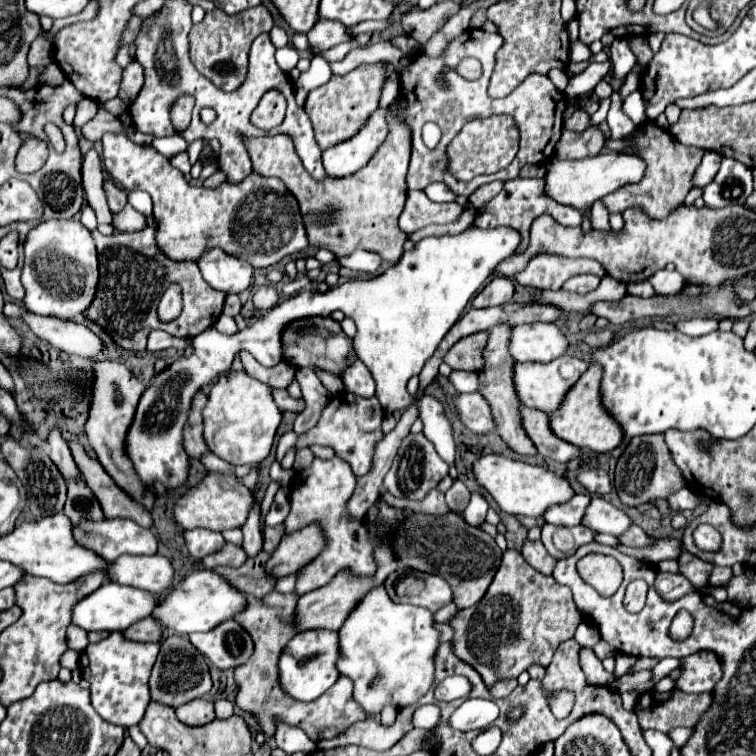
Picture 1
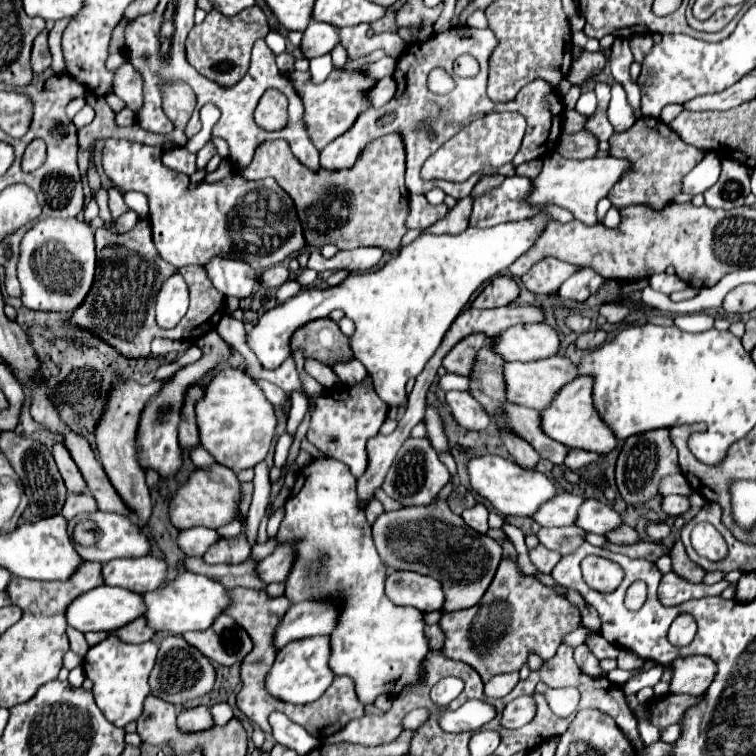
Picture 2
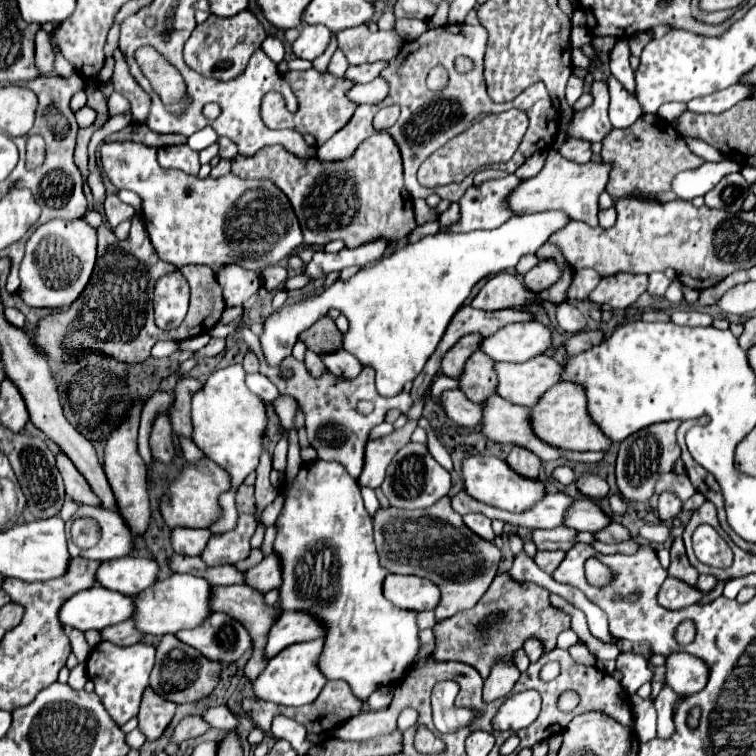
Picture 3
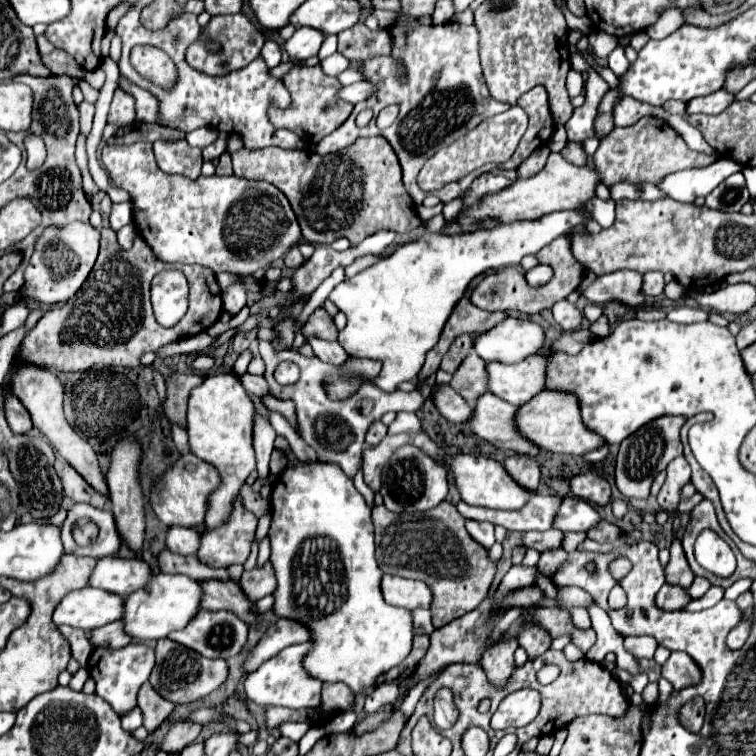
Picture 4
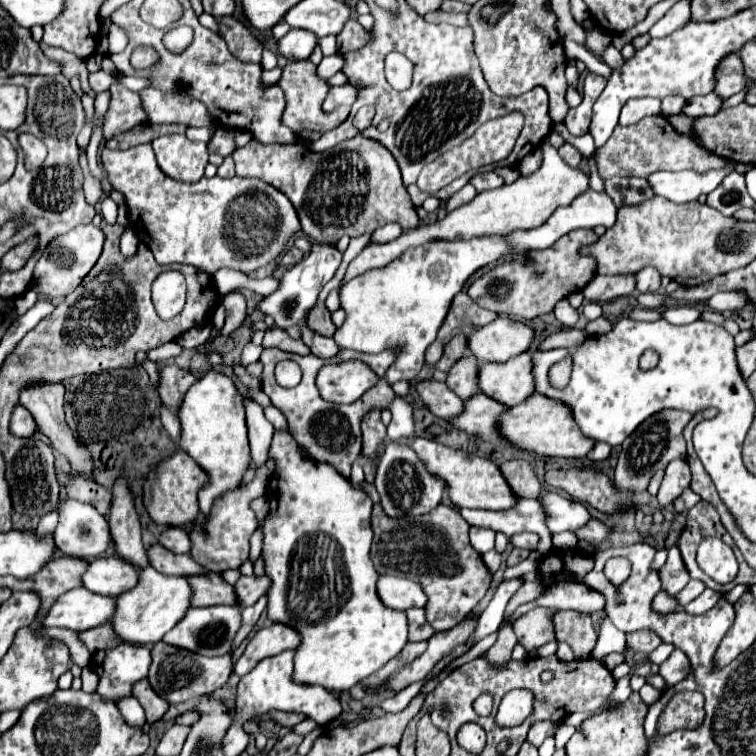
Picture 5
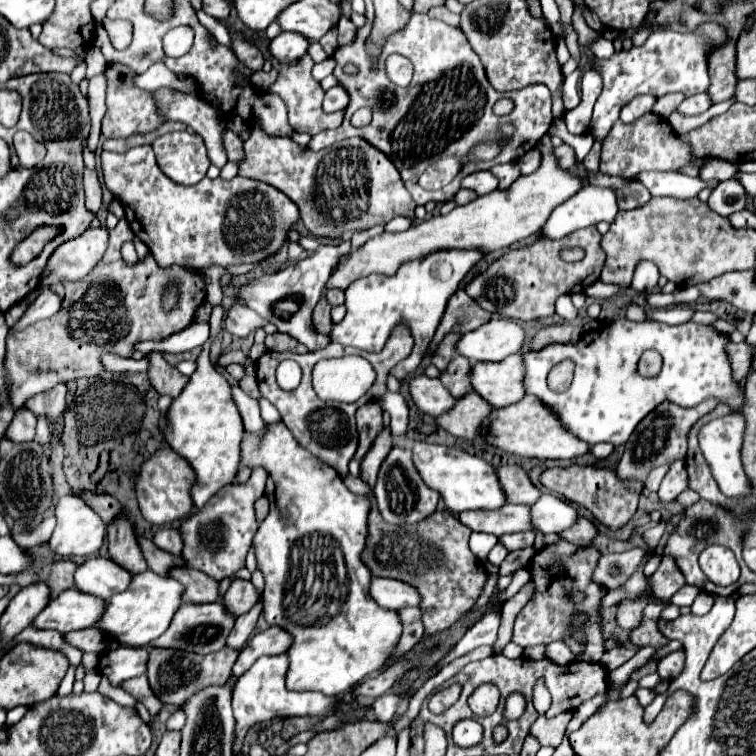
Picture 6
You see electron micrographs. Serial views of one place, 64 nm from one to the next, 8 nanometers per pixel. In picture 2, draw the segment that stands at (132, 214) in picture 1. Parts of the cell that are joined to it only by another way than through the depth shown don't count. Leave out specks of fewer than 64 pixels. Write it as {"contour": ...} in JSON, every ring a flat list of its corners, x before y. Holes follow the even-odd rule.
{"contour":[[130,210,130,212,126,212,126,216,120,216,120,220,116,220,114,228,116,228,118,234,124,234,124,232,128,232,130,228,134,228,136,222,138,222,138,214]]}

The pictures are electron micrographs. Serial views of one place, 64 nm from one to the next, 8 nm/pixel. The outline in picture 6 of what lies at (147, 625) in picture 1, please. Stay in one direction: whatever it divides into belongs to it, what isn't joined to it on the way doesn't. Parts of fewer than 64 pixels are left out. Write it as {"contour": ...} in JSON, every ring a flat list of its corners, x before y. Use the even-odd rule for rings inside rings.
{"contour":[[94,626,76,630,76,632,68,632,64,634,64,640,82,652,96,652,96,654,100,654,108,646,108,638,102,632,98,632,98,628]]}

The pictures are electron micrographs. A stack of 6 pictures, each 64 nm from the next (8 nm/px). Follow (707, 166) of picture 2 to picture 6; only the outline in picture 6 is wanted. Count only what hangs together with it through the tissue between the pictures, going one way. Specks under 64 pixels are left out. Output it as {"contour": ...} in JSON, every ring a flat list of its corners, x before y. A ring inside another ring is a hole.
{"contour":[[640,172,632,180,642,182,652,196,674,196,674,198,694,198,702,188,714,188,716,182,704,182,700,178,690,178,678,172]]}

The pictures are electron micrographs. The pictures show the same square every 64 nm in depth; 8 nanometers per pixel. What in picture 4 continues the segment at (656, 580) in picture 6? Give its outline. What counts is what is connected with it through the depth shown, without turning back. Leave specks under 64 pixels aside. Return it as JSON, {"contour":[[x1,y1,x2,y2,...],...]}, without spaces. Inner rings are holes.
{"contour":[[674,540,670,546,670,562,664,568,664,576,666,576,666,584,680,586,680,588,688,588,694,580,694,574,686,564,686,556,682,552,680,540]]}

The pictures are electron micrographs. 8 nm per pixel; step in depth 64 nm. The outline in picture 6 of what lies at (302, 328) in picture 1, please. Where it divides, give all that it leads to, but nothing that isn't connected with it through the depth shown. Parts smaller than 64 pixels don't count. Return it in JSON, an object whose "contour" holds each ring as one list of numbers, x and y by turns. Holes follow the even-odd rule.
{"contour":[[322,294,322,296,320,296,320,302,316,304,314,314,312,314,314,326,316,326,316,330,322,332,322,334,330,334,330,332,332,332,332,318,330,318,330,310,332,310,332,306,328,304,326,294]]}

